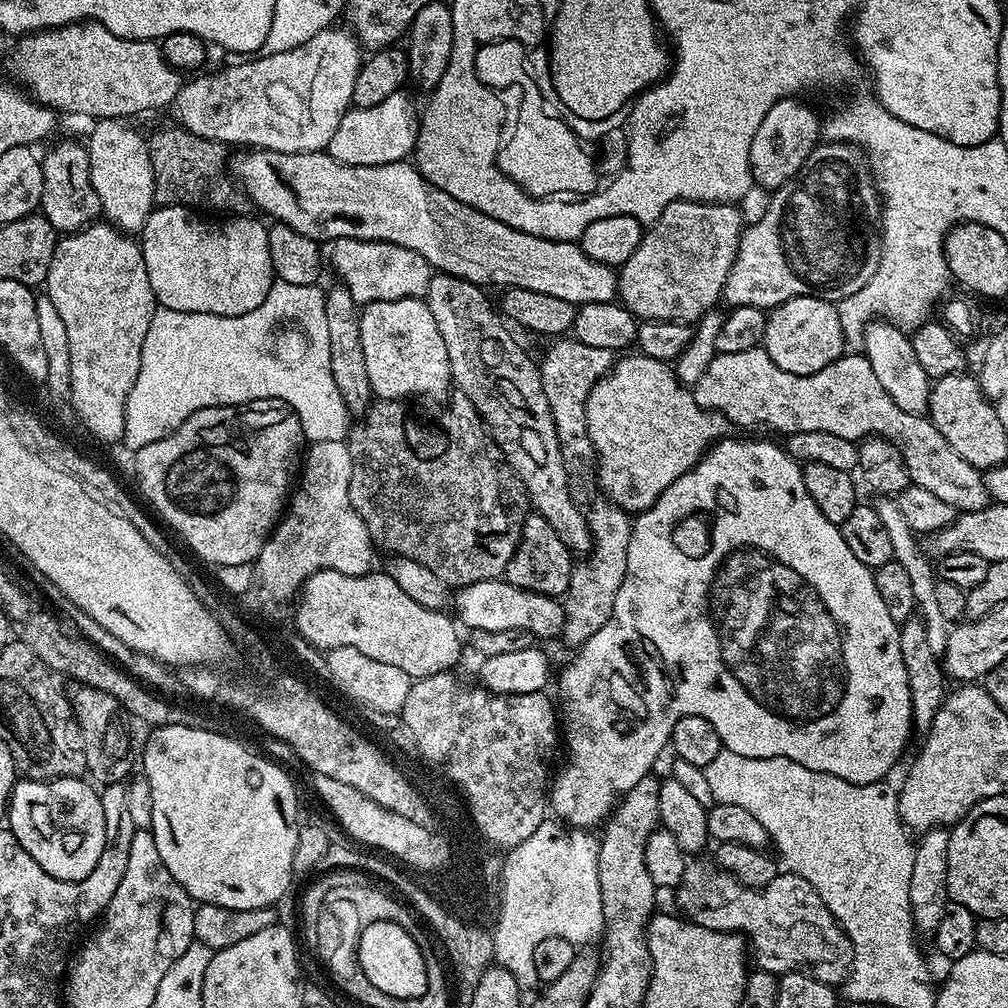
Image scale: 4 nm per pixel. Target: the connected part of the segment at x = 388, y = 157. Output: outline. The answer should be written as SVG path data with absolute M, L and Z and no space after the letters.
M401 90L390 94L378 106L369 108L349 107L347 114L338 122L334 138L326 149L329 156L350 166L382 166L399 160L407 161L415 153L416 139L420 133L421 113L416 104Z

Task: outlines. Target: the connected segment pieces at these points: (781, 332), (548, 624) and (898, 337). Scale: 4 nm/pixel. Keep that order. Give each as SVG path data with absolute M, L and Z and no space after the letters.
M799 296L782 302L767 313L766 334L762 345L779 368L805 376L830 366L845 355L846 341L836 304L817 296Z
M503 578L474 582L465 588L455 589L454 608L455 604L455 619L468 630L476 627L492 631L520 630L528 632L533 638L541 636L544 640L551 636L559 637L564 631L564 606L557 597L522 590Z
M877 318L864 328L864 342L862 350L877 375L882 388L894 399L899 409L907 413L923 415L929 411L929 394L932 379L919 365L915 357L911 337L903 329L888 321Z

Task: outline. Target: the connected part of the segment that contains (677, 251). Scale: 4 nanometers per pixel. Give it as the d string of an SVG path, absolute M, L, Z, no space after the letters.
M697 200L670 202L666 210L645 231L638 242L638 250L618 269L618 300L629 308L637 321L682 321L694 324L721 303L726 278L738 254L740 234L746 225L740 217L739 207L731 204L707 204Z

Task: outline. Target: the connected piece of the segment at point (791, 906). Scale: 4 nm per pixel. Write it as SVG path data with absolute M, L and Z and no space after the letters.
M700 858L693 859L686 866L686 870L680 879L680 885L674 890L674 896L680 903L679 911L687 919L698 926L706 926L710 930L719 932L735 932L744 937L747 947L756 951L754 964L761 972L797 972L806 974L818 982L826 982L833 986L843 985L844 981L852 974L852 943L848 935L842 930L842 926L826 910L822 898L806 882L806 878L795 876L793 872L784 870L770 881L765 888L748 888L742 882L738 882L723 870L711 870L703 864Z

